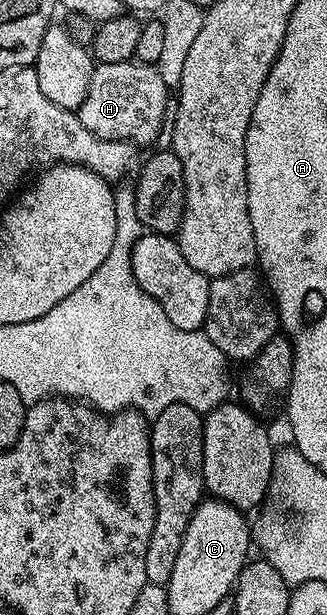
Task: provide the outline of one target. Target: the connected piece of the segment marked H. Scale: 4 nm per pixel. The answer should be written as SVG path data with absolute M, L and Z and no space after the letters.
M132 59L125 63L96 64L85 103L78 109L81 123L101 139L130 141L136 147L147 145L159 133L163 116L168 116L168 85L154 65L141 65Z

